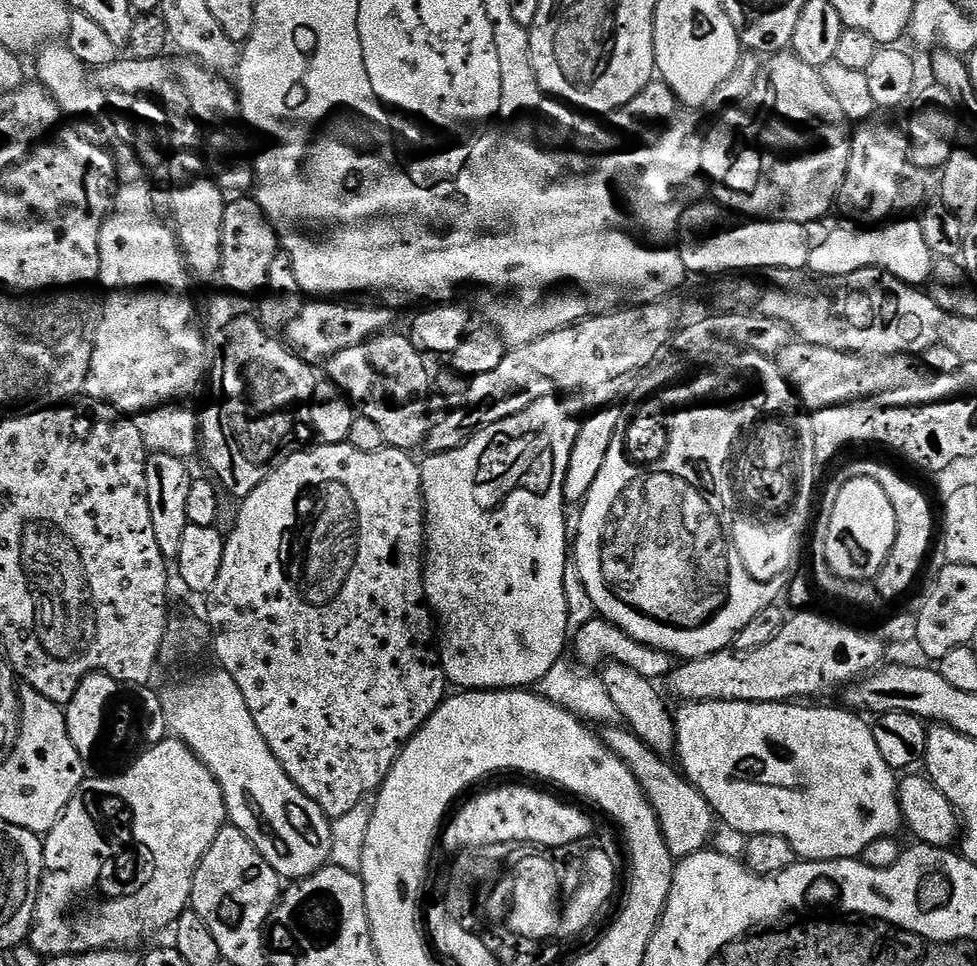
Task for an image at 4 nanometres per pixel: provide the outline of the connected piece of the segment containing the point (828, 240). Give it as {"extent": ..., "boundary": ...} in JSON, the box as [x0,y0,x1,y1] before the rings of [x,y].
{"extent":[811,218,934,287],"boundary":[[[912,218],[891,224],[832,231],[820,244],[813,245],[811,271],[815,275],[842,277],[862,269],[880,268],[912,287],[925,285],[932,273],[934,257],[922,235],[919,221]]]}

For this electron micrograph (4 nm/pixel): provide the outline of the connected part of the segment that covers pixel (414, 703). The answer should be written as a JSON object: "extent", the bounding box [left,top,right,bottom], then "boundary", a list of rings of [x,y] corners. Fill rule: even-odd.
{"extent":[206,442,446,821],"boundary":[[[320,442],[315,446],[305,448],[302,452],[295,452],[290,458],[286,458],[286,462],[282,462],[282,466],[278,466],[278,470],[274,470],[274,474],[270,474],[270,478],[266,478],[266,482],[262,482],[262,486],[255,488],[249,496],[243,497],[241,504],[244,505],[241,506],[240,513],[236,516],[236,525],[233,526],[232,533],[230,531],[227,533],[224,542],[222,570],[218,570],[218,582],[214,582],[210,593],[212,601],[208,604],[206,623],[210,629],[211,639],[214,641],[214,652],[216,648],[216,656],[220,659],[219,667],[228,672],[230,678],[234,678],[234,682],[238,682],[238,690],[242,690],[242,698],[246,698],[246,706],[250,706],[250,714],[254,714],[254,722],[258,726],[258,730],[262,730],[262,738],[266,738],[266,742],[270,746],[274,758],[278,758],[282,770],[286,770],[288,777],[300,787],[302,792],[305,792],[314,802],[318,802],[318,806],[323,810],[329,821],[342,818],[342,814],[347,814],[353,806],[358,806],[358,802],[367,800],[373,794],[379,792],[381,784],[388,776],[388,771],[394,766],[396,759],[400,757],[401,748],[431,718],[436,707],[446,698],[446,691],[444,692],[444,688],[446,689],[444,667],[440,665],[438,648],[434,643],[434,617],[428,607],[427,600],[424,599],[426,541],[424,539],[424,495],[422,494],[422,482],[420,481],[420,464],[417,461],[412,461],[408,456],[411,455],[403,448],[385,446],[385,448],[374,454],[366,454],[362,450],[354,450],[354,446],[350,446],[346,442],[342,444]]]}

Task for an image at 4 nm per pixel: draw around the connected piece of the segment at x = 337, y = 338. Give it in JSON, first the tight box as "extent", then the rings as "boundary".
{"extent":[282,298,396,366],"boundary":[[[316,298],[305,303],[298,318],[294,318],[294,322],[290,322],[282,333],[287,348],[298,359],[305,360],[307,364],[319,366],[334,354],[342,354],[342,350],[350,350],[350,346],[365,344],[367,340],[391,333],[395,329],[392,328],[396,324],[395,307],[359,308],[356,304],[359,303],[337,302],[332,298]]]}

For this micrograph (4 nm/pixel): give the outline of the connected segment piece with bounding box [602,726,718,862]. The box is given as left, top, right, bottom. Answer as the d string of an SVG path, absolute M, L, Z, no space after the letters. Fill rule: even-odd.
M605 727L602 739L608 749L628 767L630 774L642 786L642 790L658 818L673 861L679 862L685 860L687 856L692 856L695 852L705 851L709 847L708 839L712 836L712 827L718 824L717 817L711 806L708 805L708 799L675 767L672 769L665 757L650 750L650 746L643 744L625 727Z

